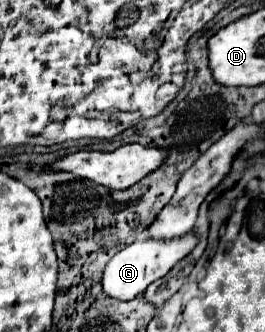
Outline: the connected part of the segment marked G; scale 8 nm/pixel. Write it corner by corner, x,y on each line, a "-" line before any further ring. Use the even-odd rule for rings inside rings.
191,231
189,235
181,237
181,239
169,239
169,241
139,241
139,243
131,243
127,247
123,247
117,255
111,257
111,261
107,263
105,271
103,271
103,293
111,299
119,299
119,301
131,301
137,295
141,295
145,291
145,287
149,287
149,283
161,279
161,275
165,275
177,261
181,261
197,243
195,233

